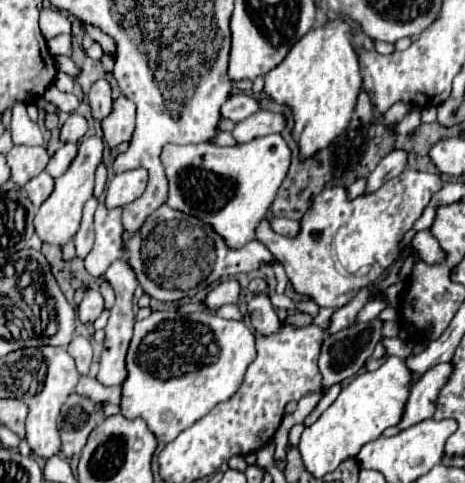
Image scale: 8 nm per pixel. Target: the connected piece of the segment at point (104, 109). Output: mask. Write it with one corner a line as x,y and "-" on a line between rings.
105,79
93,83
93,87
89,91
89,105
91,105
91,115
97,121
105,119
111,113
111,109
113,109
111,85

